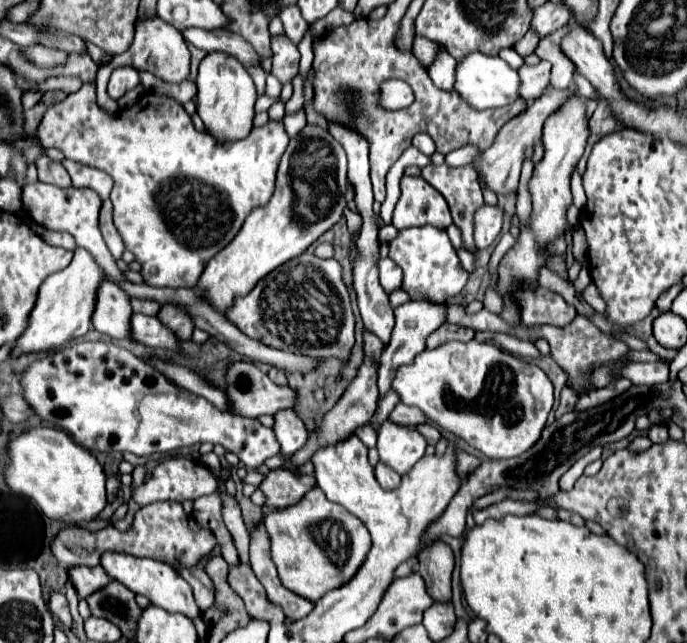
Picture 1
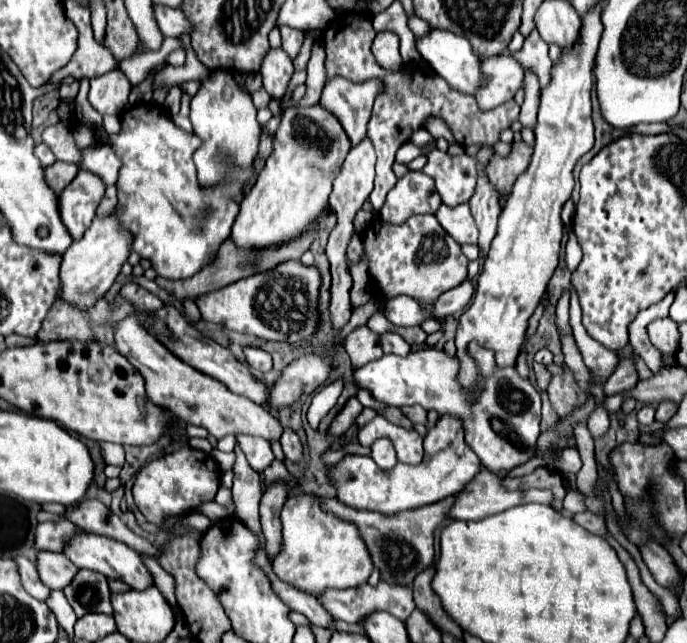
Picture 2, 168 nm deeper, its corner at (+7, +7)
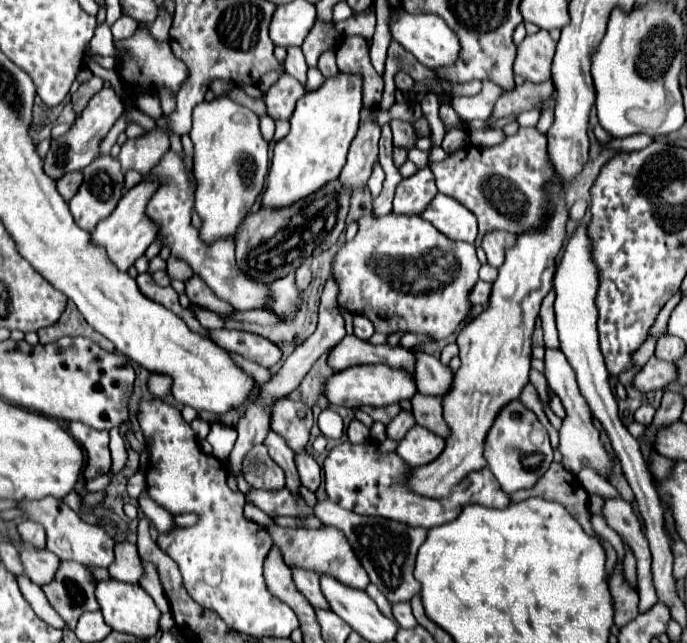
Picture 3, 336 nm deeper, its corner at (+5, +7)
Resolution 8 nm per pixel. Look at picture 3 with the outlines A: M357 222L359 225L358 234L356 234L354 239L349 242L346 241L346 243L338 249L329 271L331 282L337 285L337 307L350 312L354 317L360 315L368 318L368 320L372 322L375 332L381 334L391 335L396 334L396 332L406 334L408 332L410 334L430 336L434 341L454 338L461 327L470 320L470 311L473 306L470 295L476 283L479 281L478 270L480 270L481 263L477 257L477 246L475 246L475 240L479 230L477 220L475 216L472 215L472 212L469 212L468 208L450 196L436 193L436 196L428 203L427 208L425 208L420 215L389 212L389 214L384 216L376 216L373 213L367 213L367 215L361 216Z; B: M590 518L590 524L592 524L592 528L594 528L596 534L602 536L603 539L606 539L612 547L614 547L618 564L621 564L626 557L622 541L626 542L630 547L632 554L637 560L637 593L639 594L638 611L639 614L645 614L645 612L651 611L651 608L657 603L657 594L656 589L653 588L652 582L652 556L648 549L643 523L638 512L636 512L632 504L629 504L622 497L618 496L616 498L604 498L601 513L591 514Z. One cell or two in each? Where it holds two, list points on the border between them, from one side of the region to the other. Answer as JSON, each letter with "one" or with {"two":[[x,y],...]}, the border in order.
{"A":{"two":[[418,215],[450,239],[467,241],[474,244]]},"B":{"two":[[599,514],[610,527],[623,540]]}}

